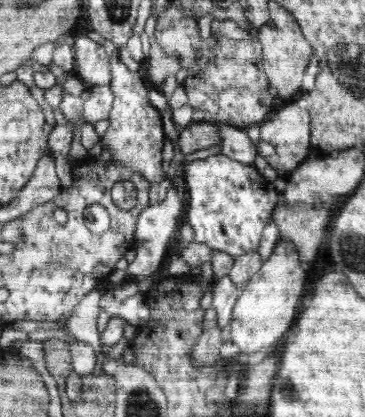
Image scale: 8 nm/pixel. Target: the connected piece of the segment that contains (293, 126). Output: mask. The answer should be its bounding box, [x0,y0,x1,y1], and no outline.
[256,102,312,176]

